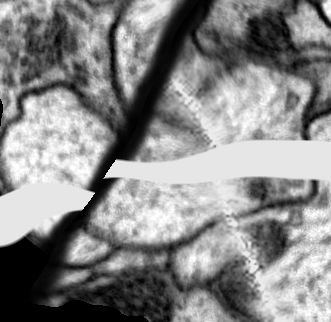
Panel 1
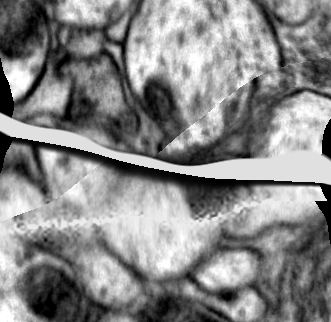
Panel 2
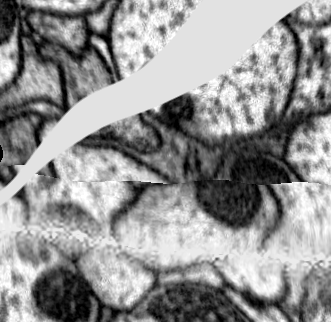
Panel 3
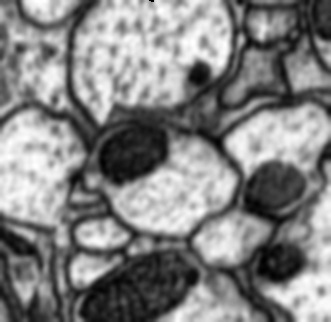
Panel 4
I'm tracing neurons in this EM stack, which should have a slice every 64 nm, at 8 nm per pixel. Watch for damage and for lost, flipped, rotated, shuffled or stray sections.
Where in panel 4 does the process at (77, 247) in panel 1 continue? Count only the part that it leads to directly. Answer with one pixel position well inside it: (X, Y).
(101, 234)

